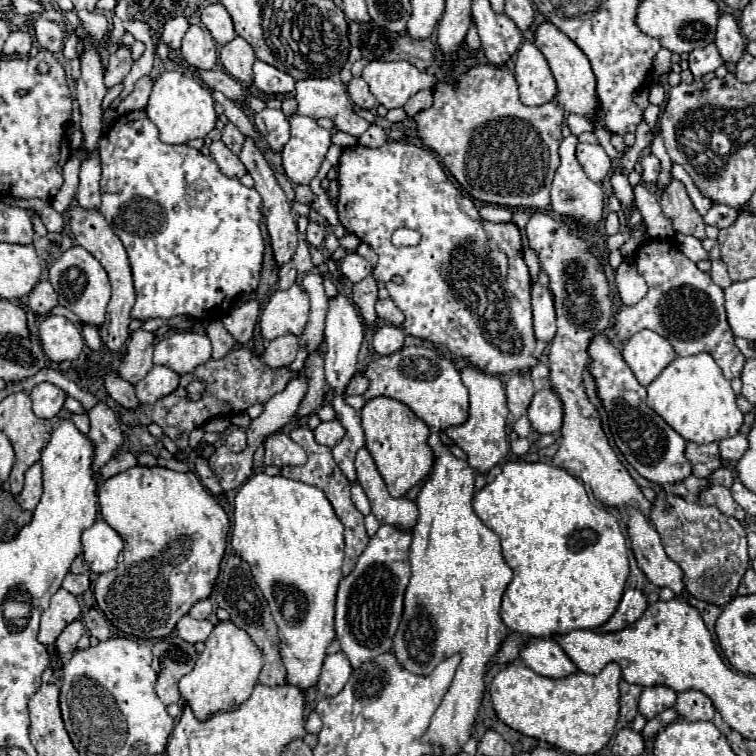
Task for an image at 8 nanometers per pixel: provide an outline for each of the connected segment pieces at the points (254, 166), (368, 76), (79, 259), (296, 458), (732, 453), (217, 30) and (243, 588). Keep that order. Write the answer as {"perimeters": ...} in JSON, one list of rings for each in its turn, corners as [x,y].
{"perimeters":[[[[246,138],[244,148],[240,152],[240,162],[246,166],[248,174],[254,178],[254,188],[256,192],[262,196],[262,214],[266,218],[266,226],[268,226],[268,234],[270,234],[270,244],[274,250],[274,260],[278,266],[284,266],[292,260],[294,252],[296,252],[296,244],[298,244],[298,228],[296,228],[296,218],[290,210],[290,202],[286,198],[286,194],[282,192],[282,188],[278,186],[272,166],[268,164],[268,160],[264,158],[264,154],[256,148],[254,140]]],[[[406,60],[370,62],[364,68],[362,78],[370,86],[370,92],[376,96],[378,104],[388,110],[404,106],[410,96],[434,86],[434,76],[420,72]]],[[[82,246],[68,248],[52,266],[50,266],[50,282],[58,294],[58,304],[72,310],[76,316],[80,316],[82,322],[92,326],[102,326],[106,316],[106,306],[110,300],[110,282],[108,274],[102,268],[102,264],[86,252]]],[[[284,432],[270,434],[264,442],[266,454],[264,464],[266,466],[302,466],[306,462],[306,452],[302,446],[298,446],[290,436]]],[[[736,434],[732,438],[726,438],[718,446],[720,446],[722,460],[740,460],[742,454],[746,452],[746,448],[748,448],[744,434]]],[[[210,4],[202,10],[202,24],[210,30],[218,44],[226,44],[236,36],[232,18],[222,4]]],[[[230,554],[224,560],[224,570],[220,570],[216,586],[214,586],[214,598],[216,598],[216,604],[230,614],[230,620],[238,628],[242,628],[252,638],[252,642],[260,648],[260,652],[264,656],[264,668],[260,672],[258,682],[264,684],[264,686],[286,684],[286,668],[284,668],[284,662],[282,662],[282,656],[280,656],[278,626],[276,626],[274,618],[270,614],[266,598],[262,596],[258,584],[254,582],[254,578],[250,574],[250,566],[244,560],[240,560],[236,554]]]]}

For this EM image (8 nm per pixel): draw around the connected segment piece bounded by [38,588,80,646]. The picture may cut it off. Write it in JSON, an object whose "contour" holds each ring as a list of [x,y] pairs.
{"contour":[[[60,588],[50,598],[50,606],[42,612],[40,630],[38,630],[38,642],[44,644],[44,646],[54,644],[56,638],[60,636],[60,632],[70,622],[74,622],[78,618],[80,618],[80,604],[78,604],[76,596],[72,596],[64,588]]]}

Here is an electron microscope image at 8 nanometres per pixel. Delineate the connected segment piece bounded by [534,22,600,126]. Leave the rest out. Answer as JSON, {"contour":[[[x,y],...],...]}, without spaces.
{"contour":[[[544,22],[544,24],[538,26],[534,44],[544,54],[544,58],[548,60],[548,66],[550,66],[550,70],[554,74],[554,80],[558,84],[558,96],[556,96],[558,104],[568,114],[584,116],[588,122],[592,122],[596,126],[598,124],[600,100],[598,100],[598,94],[596,94],[594,72],[590,68],[590,62],[586,60],[586,54],[566,34],[562,34],[558,28],[554,28],[554,24],[550,24],[550,22]]]}

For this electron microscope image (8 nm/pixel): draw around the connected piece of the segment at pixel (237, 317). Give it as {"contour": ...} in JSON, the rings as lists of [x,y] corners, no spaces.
{"contour":[[[248,300],[240,308],[232,310],[228,316],[224,316],[222,322],[228,328],[228,332],[238,340],[238,344],[246,344],[252,338],[252,334],[254,334],[254,326],[256,326],[258,314],[260,314],[258,302],[256,300]]]}

